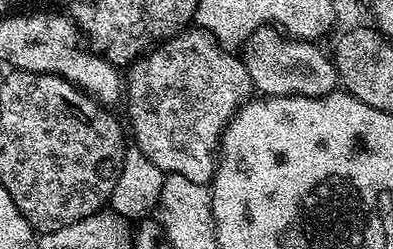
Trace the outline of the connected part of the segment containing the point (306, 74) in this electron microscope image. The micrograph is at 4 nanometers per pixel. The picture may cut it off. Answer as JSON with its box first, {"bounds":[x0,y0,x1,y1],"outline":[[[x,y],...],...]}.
{"bounds":[242,26,339,97],"outline":[[[262,26],[252,33],[242,47],[242,58],[251,86],[263,96],[322,97],[333,92],[339,84],[338,70],[331,56],[310,41],[288,38],[275,26]]]}

